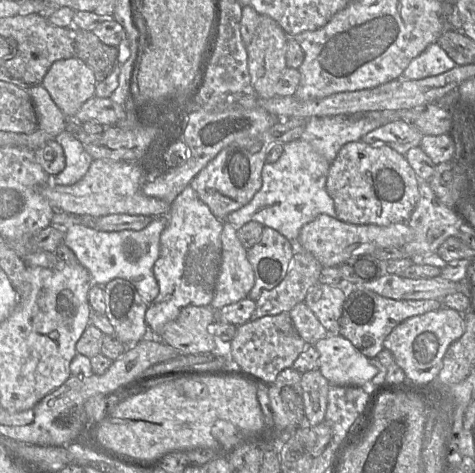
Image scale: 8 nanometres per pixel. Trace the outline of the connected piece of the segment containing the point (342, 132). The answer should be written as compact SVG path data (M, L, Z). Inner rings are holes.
M367 115L315 116L306 119L302 137L284 144L277 162L264 164L260 190L247 205L230 213L224 222L238 230L242 225L255 221L277 230L291 244L296 244L301 228L318 215L336 218L334 200L326 189L331 163L345 144L360 141L364 135L380 127L381 123Z

